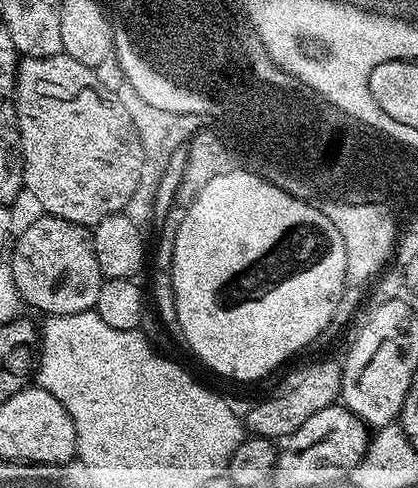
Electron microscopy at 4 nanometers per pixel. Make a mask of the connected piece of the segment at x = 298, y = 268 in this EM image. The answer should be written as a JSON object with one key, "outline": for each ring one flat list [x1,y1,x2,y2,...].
{"outline":[[222,172,208,177,200,185,193,204,188,210,183,211,183,218,179,221,171,261,171,283,177,308,177,330,183,333,188,348,209,369,216,370,223,378,236,378,239,382,255,382,258,378,273,373,286,358,291,358,298,350,305,349,319,333,322,335,345,289,345,244,341,244,341,232,337,232,329,216,323,215,307,201,297,199,282,191,280,187,275,187,270,181,265,186,256,184,255,178,247,178,248,174,249,172,241,172,236,176,234,172]]}

